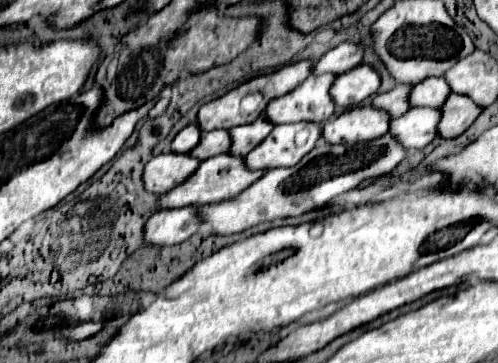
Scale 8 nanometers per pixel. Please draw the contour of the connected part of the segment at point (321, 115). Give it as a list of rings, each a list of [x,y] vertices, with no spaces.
[[[334,74],[310,76],[292,92],[272,100],[266,106],[266,116],[272,124],[292,122],[316,122],[320,124],[334,112],[334,100],[330,100],[330,84],[336,80]]]

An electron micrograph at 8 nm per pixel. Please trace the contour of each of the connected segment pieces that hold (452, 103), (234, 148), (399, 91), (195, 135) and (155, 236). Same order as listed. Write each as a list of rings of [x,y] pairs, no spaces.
[[[450,94],[446,104],[442,106],[442,120],[438,124],[438,132],[442,138],[456,138],[464,134],[474,120],[480,116],[482,108],[476,106],[468,96]]]
[[[260,116],[252,124],[232,128],[230,130],[230,136],[232,136],[230,154],[234,154],[234,156],[246,156],[260,140],[264,140],[268,136],[270,130],[274,130],[274,126],[266,120],[266,116]]]
[[[398,84],[394,90],[390,90],[386,94],[378,94],[372,104],[376,108],[382,108],[382,110],[390,112],[392,118],[402,116],[402,114],[406,114],[410,110],[410,100],[408,100],[410,98],[410,88],[414,88],[414,86]]]
[[[188,124],[186,128],[182,128],[176,138],[172,140],[172,152],[182,152],[188,154],[198,142],[200,142],[202,130],[198,128],[198,124]]]
[[[198,204],[184,208],[164,208],[150,216],[146,222],[144,238],[148,244],[174,246],[186,242],[198,232],[202,218],[198,216]]]

